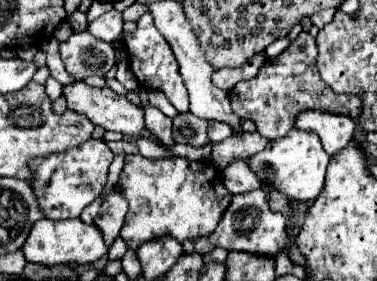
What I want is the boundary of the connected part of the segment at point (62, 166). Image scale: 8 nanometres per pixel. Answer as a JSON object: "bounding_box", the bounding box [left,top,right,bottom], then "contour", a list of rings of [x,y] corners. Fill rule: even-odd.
{"bounding_box":[32,139,114,219],"contour":[[[88,139],[66,153],[54,153],[50,157],[44,157],[42,161],[32,161],[32,169],[34,169],[32,189],[44,213],[50,219],[80,217],[82,209],[90,205],[94,197],[104,191],[108,167],[112,159],[114,159],[114,153],[108,149],[104,139]]]}

